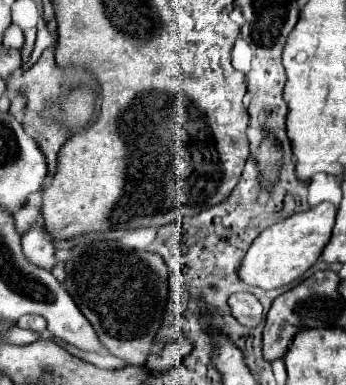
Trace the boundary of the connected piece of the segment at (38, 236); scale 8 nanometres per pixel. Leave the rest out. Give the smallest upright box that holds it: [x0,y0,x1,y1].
[21,225,57,271]

